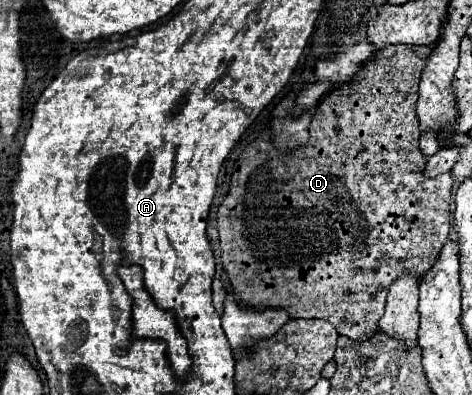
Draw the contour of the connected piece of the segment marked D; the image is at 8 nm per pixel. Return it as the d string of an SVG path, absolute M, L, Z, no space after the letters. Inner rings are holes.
M389 45L385 47L375 61L369 61L365 69L355 77L355 81L343 89L333 91L327 95L319 107L313 113L311 129L309 129L309 143L303 149L297 149L295 153L275 153L271 149L271 131L269 127L245 147L245 151L235 161L235 171L231 177L229 193L225 195L223 205L217 211L217 229L219 229L219 243L221 243L221 259L223 267L229 275L229 281L233 285L235 297L253 309L261 307L281 307L289 313L289 317L305 317L305 319L325 319L329 321L341 335L353 339L353 341L369 341L377 333L379 319L385 313L385 299L389 293L391 283L395 283L403 275L415 275L419 281L427 275L427 269L433 267L437 261L441 247L445 245L445 239L449 237L451 229L451 213L449 213L449 201L451 201L451 189L453 181L451 175L445 173L435 179L423 177L423 165L427 163L427 157L423 157L419 149L419 119L415 115L415 103L417 103L417 89L421 71L427 65L427 57L433 53L433 47L417 47L417 45Z

